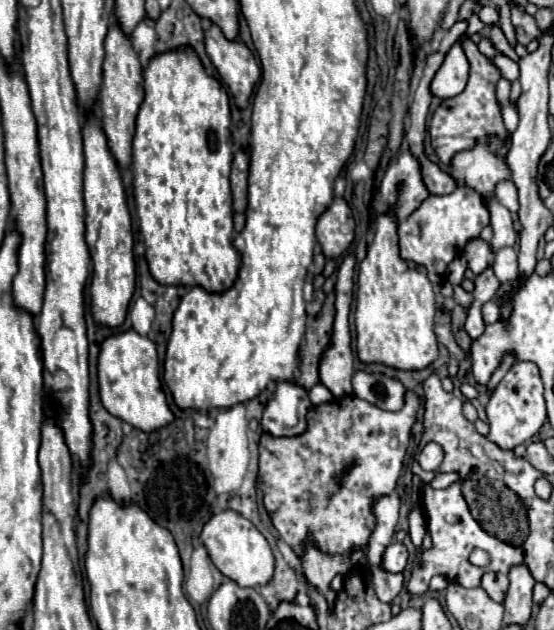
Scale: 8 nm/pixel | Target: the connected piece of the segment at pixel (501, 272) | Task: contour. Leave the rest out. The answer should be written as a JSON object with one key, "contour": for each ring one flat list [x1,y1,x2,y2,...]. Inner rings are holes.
{"contour":[[513,247,499,249,495,253,495,263,493,263,495,277,505,283,505,281,515,280,518,276,518,253]]}

